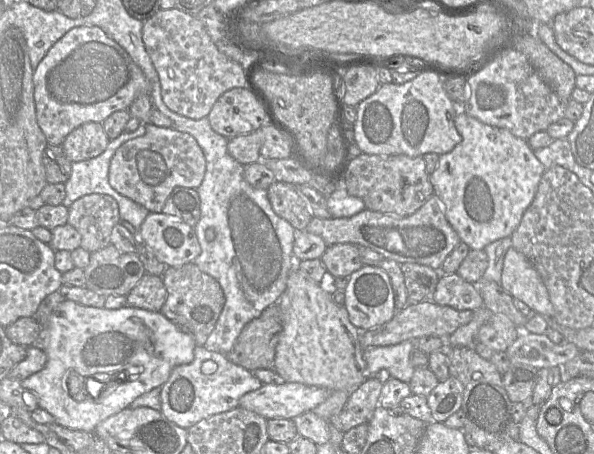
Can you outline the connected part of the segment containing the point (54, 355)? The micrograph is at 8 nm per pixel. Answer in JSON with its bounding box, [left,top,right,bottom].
[22,300,197,432]

